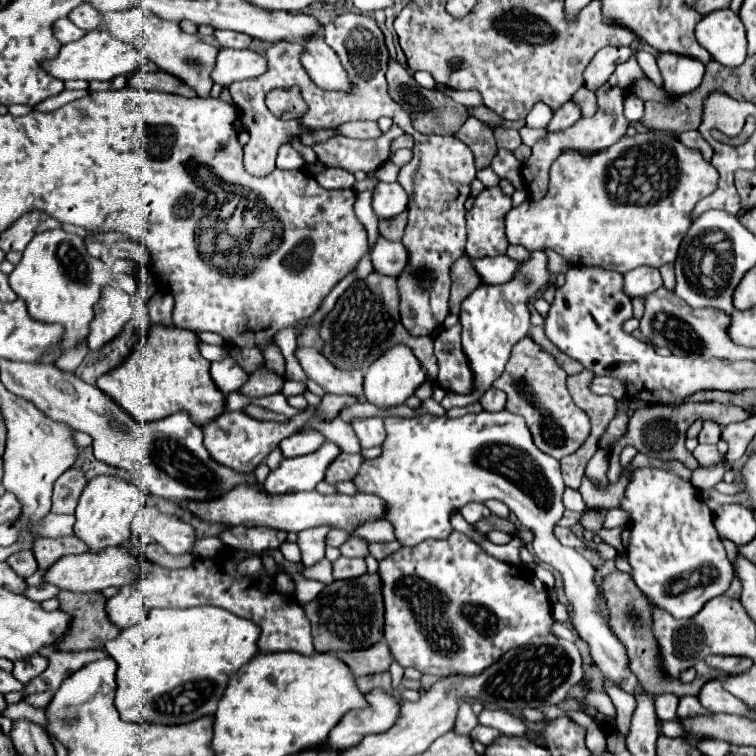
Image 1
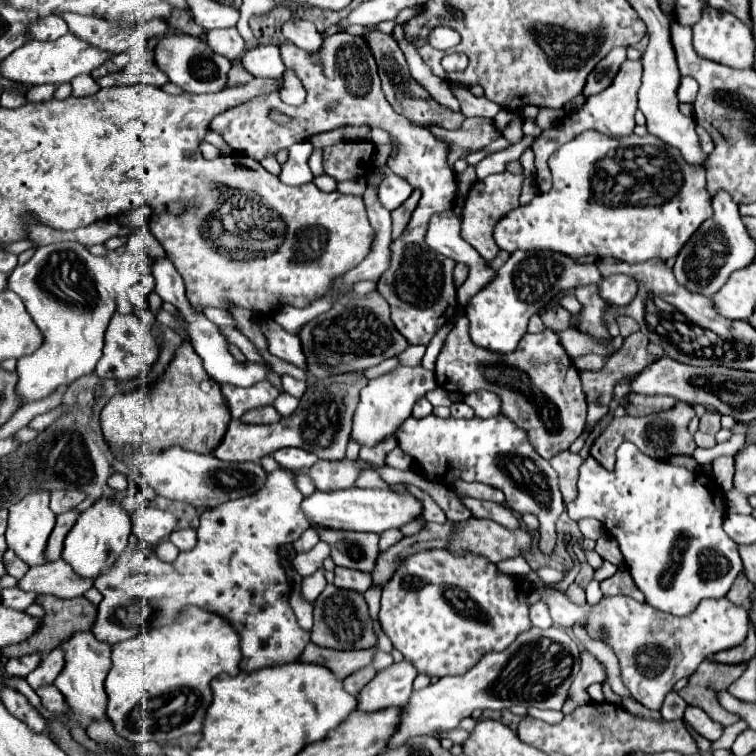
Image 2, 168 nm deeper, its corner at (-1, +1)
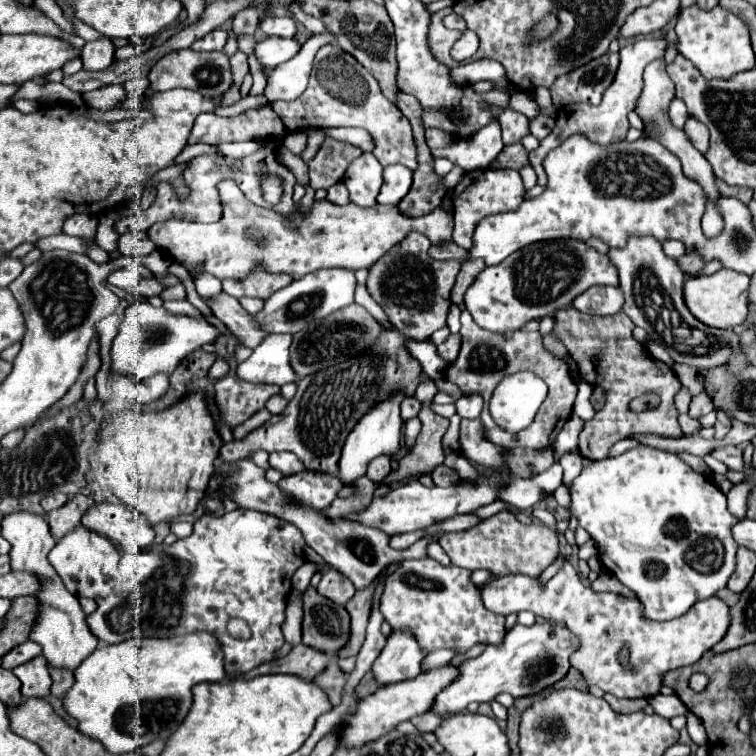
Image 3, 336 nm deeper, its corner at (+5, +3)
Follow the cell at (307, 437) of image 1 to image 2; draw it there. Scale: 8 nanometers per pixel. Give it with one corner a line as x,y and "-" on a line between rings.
282,449
282,451
276,451
272,457
280,463
282,469
288,469
288,471
298,471
298,469
308,471
318,461
316,455
310,455
308,451
302,451
302,449

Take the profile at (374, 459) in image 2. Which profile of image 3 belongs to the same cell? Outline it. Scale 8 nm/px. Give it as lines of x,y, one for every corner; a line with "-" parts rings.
380,455
380,457
376,457
374,461
368,463
368,473
366,475
372,481
380,483
388,475
388,471
390,471
390,455

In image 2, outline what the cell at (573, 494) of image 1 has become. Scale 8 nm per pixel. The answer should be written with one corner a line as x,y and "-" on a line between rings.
632,443
620,445
616,467
612,471
606,471
598,461
588,457
580,467
578,497
568,503
566,509
568,517
574,521
598,519
604,525
606,533
618,541
624,565
628,567
636,587
646,595
646,603
658,611
678,617
688,615
702,599
724,597
736,575
742,571
738,545
722,529
726,507
720,485
704,473
688,471
684,467
642,455

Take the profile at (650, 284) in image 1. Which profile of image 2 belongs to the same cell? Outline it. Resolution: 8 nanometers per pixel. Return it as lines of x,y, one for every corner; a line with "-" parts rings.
614,275
614,277
604,277
598,283
598,289
600,289
600,295
606,303
610,303
610,305
628,305
636,295
638,285
628,275

